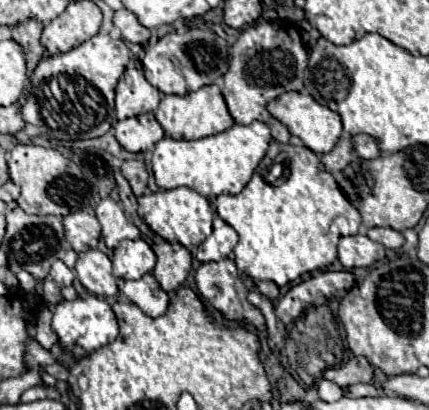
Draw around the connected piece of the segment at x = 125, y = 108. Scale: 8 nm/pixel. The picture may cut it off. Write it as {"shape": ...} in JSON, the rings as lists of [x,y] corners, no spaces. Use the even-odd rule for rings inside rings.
{"shape":[[[130,62],[116,86],[116,116],[118,120],[124,120],[144,112],[154,112],[158,108],[160,98],[162,94],[154,90],[150,82],[146,82],[136,62]]]}

